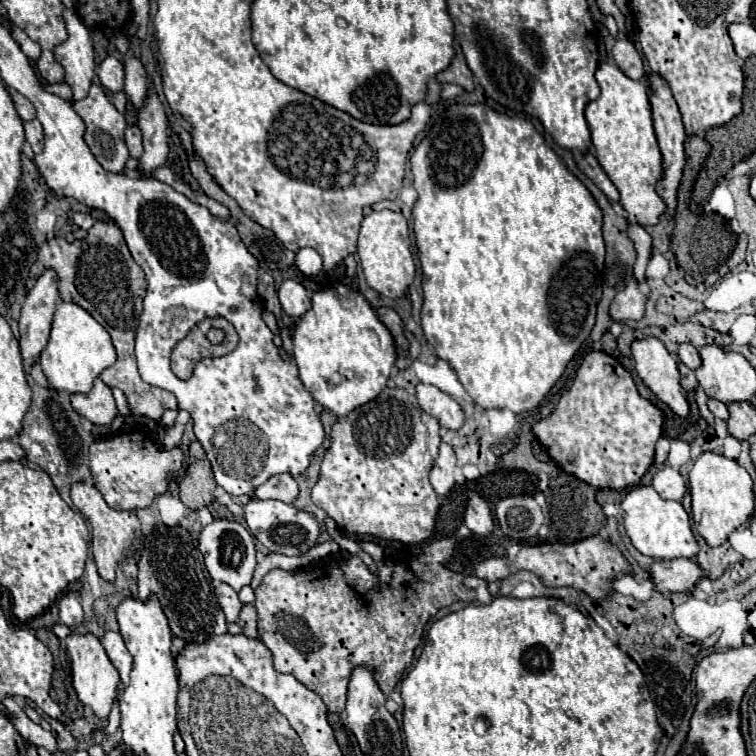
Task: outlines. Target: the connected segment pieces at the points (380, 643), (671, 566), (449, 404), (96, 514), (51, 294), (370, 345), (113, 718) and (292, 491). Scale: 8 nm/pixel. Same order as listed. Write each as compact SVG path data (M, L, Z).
M441 539L425 545L417 555L417 567L395 565L391 561L385 561L383 549L375 543L359 543L359 545L379 563L379 577L371 575L365 563L353 555L351 559L337 557L313 565L307 571L303 569L291 573L283 569L273 569L263 577L263 581L255 589L257 595L255 607L259 613L257 619L259 641L273 653L275 669L293 675L307 689L315 691L327 705L327 711L331 713L341 713L345 709L345 693L353 667L357 665L373 667L377 681L381 683L381 689L389 695L399 677L411 665L415 649L423 639L425 627L429 619L439 611L439 607L447 607L453 601L475 601L475 591L463 587L461 583L463 575L453 573L445 567L445 563L451 559L453 553L453 539Z
M673 559L673 561L655 561L651 565L651 581L661 595L681 593L695 587L697 579L705 577L701 567L691 559Z
M417 385L417 401L423 411L437 417L439 423L451 431L459 431L465 423L465 411L447 393L433 385Z
M77 481L71 485L71 499L73 499L73 505L87 517L87 521L91 525L91 537L93 537L91 539L91 553L93 553L93 559L97 563L99 575L105 581L113 581L117 563L125 555L131 555L135 551L135 541L137 543L141 541L141 525L139 525L137 515L133 511L111 509L105 503L105 499L101 497L101 493L97 491L97 487L91 483L85 483L85 481Z
M45 271L29 289L19 319L19 349L25 367L39 361L41 351L49 341L55 303L59 299L55 271Z
M335 285L313 293L313 305L301 317L293 333L293 357L299 367L299 379L303 381L307 391L315 397L319 405L333 411L337 417L347 415L355 407L375 399L385 389L391 367L397 361L393 337L379 321L371 303L359 291L353 291L345 285Z
M118 698L113 703L113 709L111 709L111 713L109 713L109 725L107 725L107 729L105 729L105 733L107 735L111 735L111 733L115 733L117 729L120 727L121 721L121 713L119 710L119 702Z
M273 475L269 481L265 481L261 487L255 489L253 499L279 499L283 503L293 503L299 495L297 481L291 475Z

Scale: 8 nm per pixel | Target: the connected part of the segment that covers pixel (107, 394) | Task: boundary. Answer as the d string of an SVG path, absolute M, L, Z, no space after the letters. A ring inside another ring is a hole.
M101 379L95 381L95 385L89 393L73 395L71 405L81 417L89 419L93 425L111 425L111 421L119 413L115 407L111 389Z

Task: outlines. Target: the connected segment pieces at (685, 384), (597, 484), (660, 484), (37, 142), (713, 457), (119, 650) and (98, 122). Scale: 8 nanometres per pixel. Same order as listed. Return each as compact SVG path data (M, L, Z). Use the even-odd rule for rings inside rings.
M679 363L679 371L681 371L681 387L683 387L685 391L693 391L693 389L697 387L695 373L693 373L689 367L685 367L683 363Z
M589 351L573 385L561 395L553 413L533 425L533 433L567 475L595 489L621 491L639 485L653 463L653 449L665 421L665 413L639 395L629 371L613 355Z
M663 465L655 477L653 477L653 489L663 497L663 499L673 499L673 501L681 501L681 497L685 495L687 487L683 477L679 475L679 471Z
M33 119L33 121L23 123L23 127L25 127L25 137L27 137L27 143L31 145L31 149L35 153L41 153L41 149L43 149L43 127L41 127L41 123L37 119Z
M701 453L689 471L689 491L691 491L691 515L695 531L705 539L709 547L721 545L729 533L747 521L755 509L753 481L749 473L737 465L737 461L727 459L717 453Z
M107 631L103 637L101 637L101 643L111 659L111 663L115 665L115 669L119 671L119 677L121 677L121 683L119 683L119 689L117 689L118 697L123 693L123 689L127 687L129 683L129 671L131 671L131 655L123 643L123 637L117 633L117 631Z
M91 85L91 91L85 99L75 101L73 109L77 111L77 115L85 121L87 131L85 131L85 143L89 145L91 153L95 155L97 163L111 173L123 173L127 159L131 157L127 147L125 147L125 117L113 107L113 103L105 97L103 89L97 85Z

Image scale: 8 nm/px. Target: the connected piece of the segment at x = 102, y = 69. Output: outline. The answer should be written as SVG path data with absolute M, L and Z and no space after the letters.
M107 57L101 65L99 65L99 73L97 73L99 81L103 87L107 87L109 91L117 93L117 91L123 91L123 79L125 79L125 73L123 73L123 63L117 59L117 57Z

